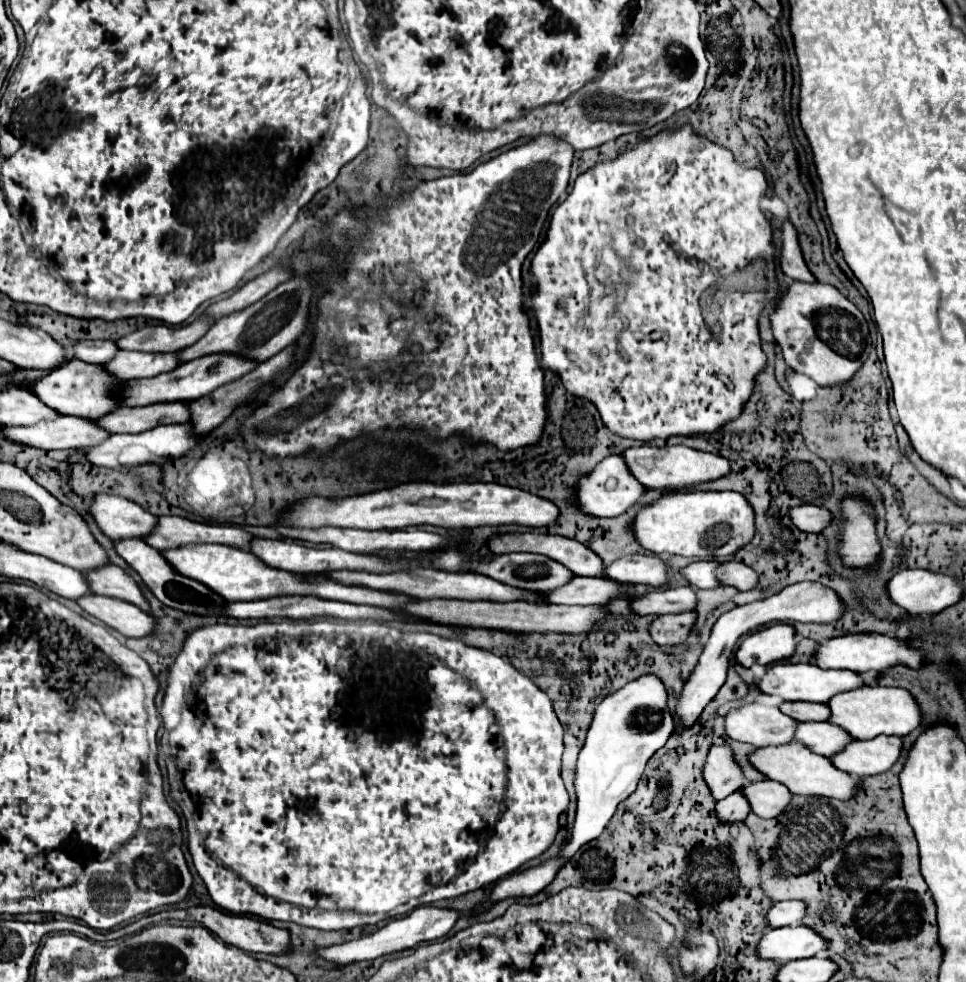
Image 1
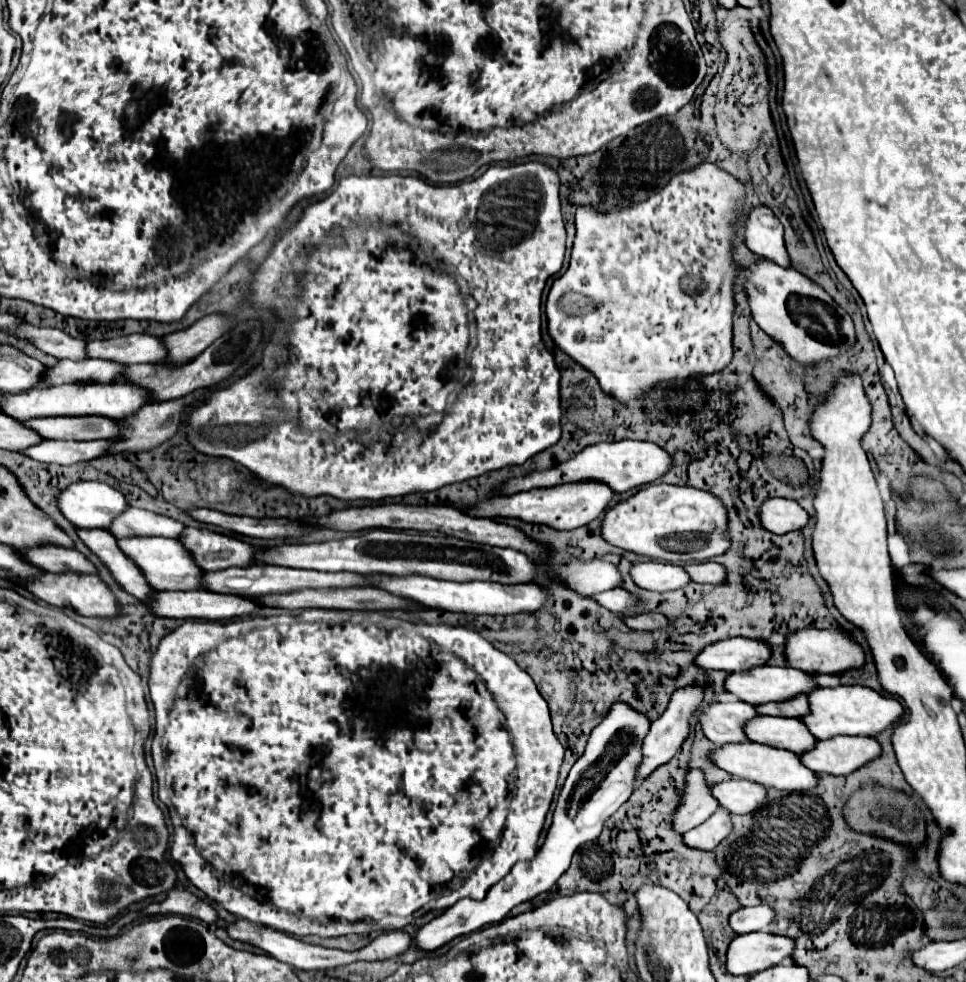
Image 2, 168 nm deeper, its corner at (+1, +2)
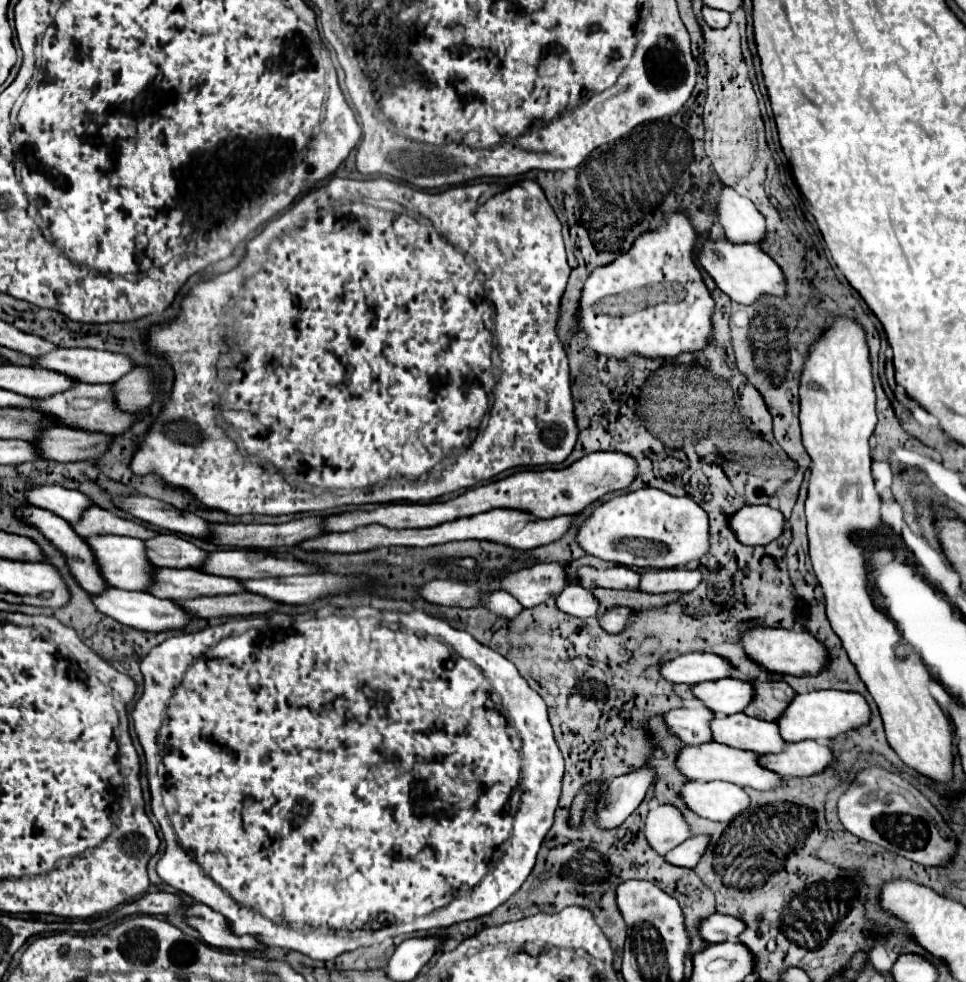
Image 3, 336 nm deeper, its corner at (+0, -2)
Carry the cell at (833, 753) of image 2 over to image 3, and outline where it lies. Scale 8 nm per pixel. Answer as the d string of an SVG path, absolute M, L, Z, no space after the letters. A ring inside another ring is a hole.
M802 740L789 743L780 754L760 756L760 764L772 768L780 776L814 776L824 772L834 760L834 750L828 744Z

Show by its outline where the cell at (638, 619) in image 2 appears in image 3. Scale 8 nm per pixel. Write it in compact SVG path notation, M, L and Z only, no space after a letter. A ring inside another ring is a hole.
M614 608L606 616L602 616L600 626L606 632L610 632L610 634L618 634L618 632L622 632L630 624L630 618L632 616L636 616L636 612L630 610L630 608Z

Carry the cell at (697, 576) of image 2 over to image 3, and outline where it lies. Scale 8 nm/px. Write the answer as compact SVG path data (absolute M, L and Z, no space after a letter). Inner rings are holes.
M648 570L642 574L640 590L650 594L662 592L692 592L702 580L700 570Z

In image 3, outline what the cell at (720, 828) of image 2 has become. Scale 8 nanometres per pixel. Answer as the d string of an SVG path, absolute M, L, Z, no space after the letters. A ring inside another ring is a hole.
M694 836L694 838L684 840L682 844L678 844L664 858L674 866L694 868L706 850L708 850L708 836Z

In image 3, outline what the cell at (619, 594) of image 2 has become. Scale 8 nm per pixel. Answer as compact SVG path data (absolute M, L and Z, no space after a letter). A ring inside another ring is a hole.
M572 582L558 598L556 604L562 612L570 614L570 616L578 616L578 618L588 618L598 614L600 610L600 602L598 598L594 598L592 590Z

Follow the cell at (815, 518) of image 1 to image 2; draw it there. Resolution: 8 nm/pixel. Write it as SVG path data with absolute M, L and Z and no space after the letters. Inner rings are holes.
M771 498L765 500L759 508L759 522L765 530L773 534L787 534L793 530L801 530L807 524L807 512L795 502L787 498Z

